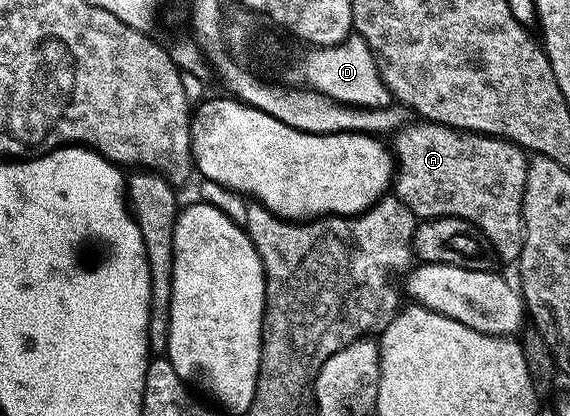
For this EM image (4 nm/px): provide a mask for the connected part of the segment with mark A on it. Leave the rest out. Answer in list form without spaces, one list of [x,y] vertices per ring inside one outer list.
[[[418,122],[420,124],[409,123],[395,133],[396,146],[394,145],[395,163],[398,165],[398,171],[394,179],[394,196],[416,215],[417,221],[441,220],[449,216],[450,218],[462,218],[470,222],[476,229],[482,233],[490,245],[491,251],[496,252],[504,260],[519,261],[522,250],[524,249],[524,195],[526,194],[526,182],[528,181],[528,166],[530,156],[520,145],[512,143],[511,140],[497,138],[495,136],[482,136],[479,134],[469,134],[466,132],[457,132],[454,128],[445,128],[440,124],[430,124],[427,122]]]

